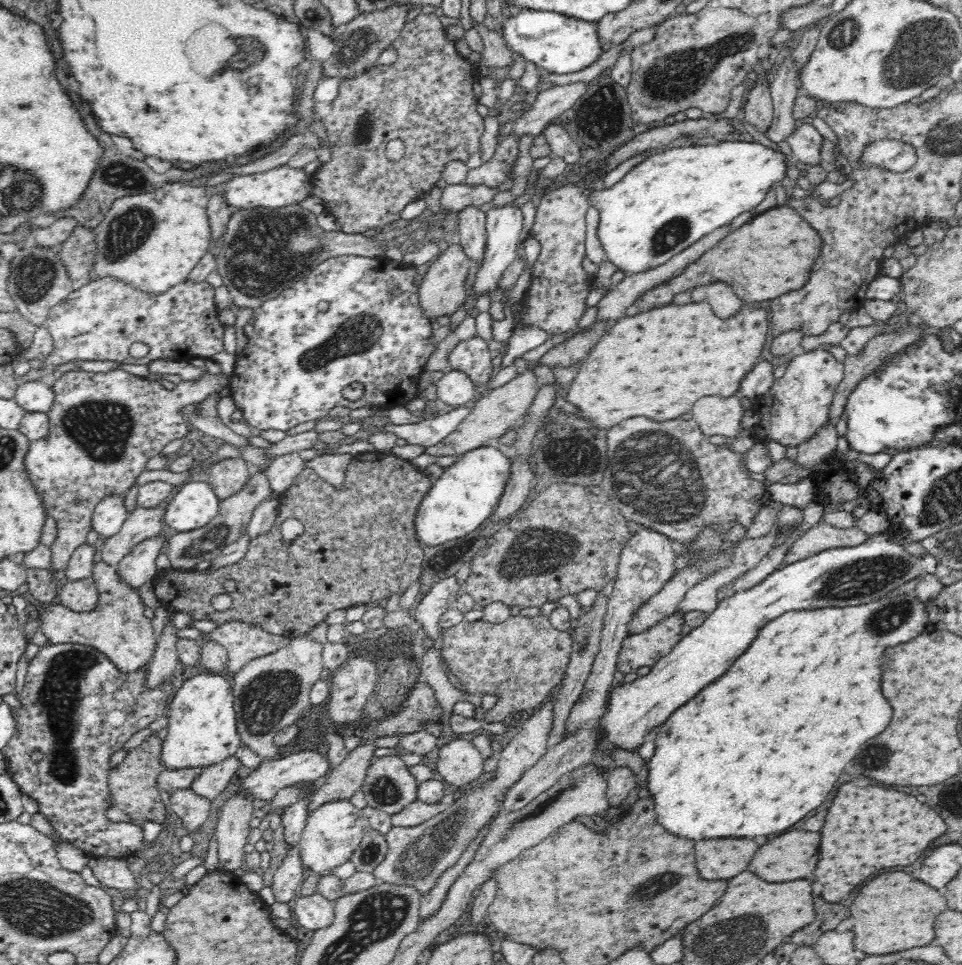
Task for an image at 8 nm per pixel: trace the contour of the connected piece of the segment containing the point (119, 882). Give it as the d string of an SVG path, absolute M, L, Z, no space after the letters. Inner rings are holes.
M92 857L89 866L104 889L110 887L121 890L138 889L136 878L130 870L126 857L120 859Z

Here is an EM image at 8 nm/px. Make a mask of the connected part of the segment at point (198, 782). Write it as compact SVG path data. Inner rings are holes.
M232 755L219 763L204 767L192 782L190 789L212 802L230 784L232 776L240 766L242 766L240 760Z

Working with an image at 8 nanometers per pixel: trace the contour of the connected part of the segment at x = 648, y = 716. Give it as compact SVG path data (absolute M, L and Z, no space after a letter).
M881 532L855 547L829 548L804 560L780 566L772 574L764 577L760 584L756 584L748 590L740 590L730 598L719 601L717 607L704 620L703 624L683 636L666 656L660 658L653 667L650 667L647 675L637 677L630 683L613 686L607 698L607 710L595 723L600 733L593 765L606 774L616 767L612 761L612 750L623 748L624 750L632 750L632 752L637 751L648 737L651 738L650 732L666 722L672 712L692 700L708 684L718 680L736 662L736 659L744 654L744 651L756 638L758 631L777 616L788 611L866 604L866 602L882 598L884 594L899 588L913 578L920 578L924 573L936 573L938 565L939 562L931 554L926 552L922 557L910 555L902 544L888 537L885 532Z

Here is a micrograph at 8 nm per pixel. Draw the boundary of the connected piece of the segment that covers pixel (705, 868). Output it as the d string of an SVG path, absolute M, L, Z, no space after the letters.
M715 838L694 842L696 868L706 880L730 880L744 872L758 850L756 840Z

